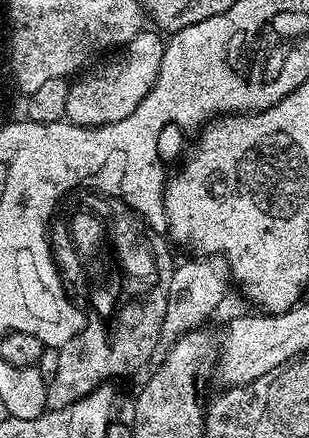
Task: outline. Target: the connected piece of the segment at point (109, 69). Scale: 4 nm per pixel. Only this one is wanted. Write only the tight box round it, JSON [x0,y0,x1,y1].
[65,28,165,126]

